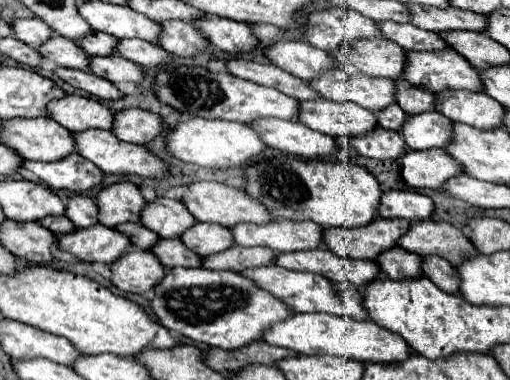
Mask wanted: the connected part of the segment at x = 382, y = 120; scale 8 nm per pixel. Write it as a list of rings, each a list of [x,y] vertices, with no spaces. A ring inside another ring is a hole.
[[[389,105],[387,109],[383,109],[383,113],[377,115],[379,119],[379,127],[383,129],[391,129],[391,131],[401,131],[403,121],[407,121],[407,113],[403,113],[403,109],[399,109],[399,105]]]

